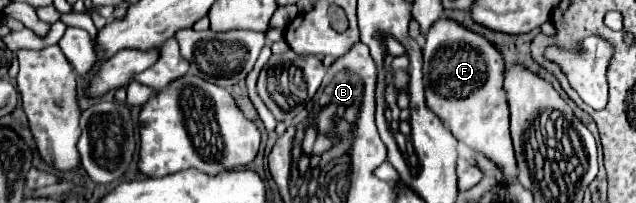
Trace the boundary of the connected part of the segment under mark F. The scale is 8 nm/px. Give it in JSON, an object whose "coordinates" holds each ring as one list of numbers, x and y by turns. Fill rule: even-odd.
{"coordinates":[[438,19,428,33,424,35,424,45,422,45,422,57,424,57,424,91,426,91,426,105,430,111,434,111,452,131,452,135,464,143,466,147,484,153,486,157,492,157,504,173,508,173,506,185,512,185,516,181,516,161,514,161,514,149,512,149,512,139,510,139,510,111,508,111,508,101,504,93,504,57,498,51,498,47,488,41,486,37,466,29,454,19]]}

